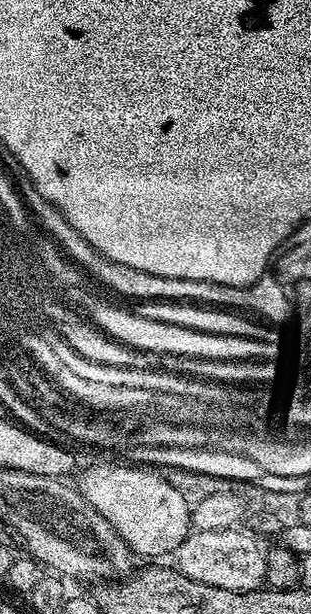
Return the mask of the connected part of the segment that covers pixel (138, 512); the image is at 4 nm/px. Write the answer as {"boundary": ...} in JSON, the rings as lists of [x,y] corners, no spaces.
{"boundary":[[[91,467],[78,476],[77,490],[86,503],[113,525],[136,556],[170,556],[193,530],[192,504],[163,476],[166,474],[143,467]]]}

